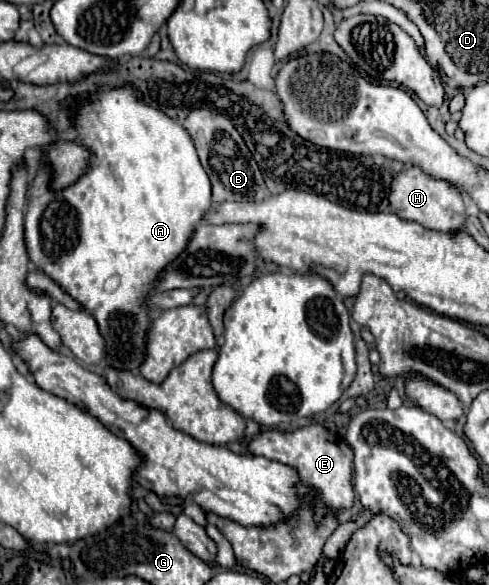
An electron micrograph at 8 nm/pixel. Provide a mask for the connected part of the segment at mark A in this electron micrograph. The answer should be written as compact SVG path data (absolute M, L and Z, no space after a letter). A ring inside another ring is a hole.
M129 85L119 87L119 89L111 89L111 91L103 91L103 93L99 93L99 97L95 101L89 101L87 105L77 105L75 127L79 131L79 143L93 151L91 169L75 185L71 185L71 187L67 187L63 191L49 191L51 169L49 169L47 163L41 163L41 169L39 169L35 181L33 181L33 187L31 187L29 207L27 207L27 215L25 215L27 253L29 253L31 263L41 273L51 277L65 293L69 293L79 305L83 305L83 309L87 309L93 315L93 319L97 321L99 333L101 333L101 337L105 341L105 361L107 361L107 365L113 367L113 369L119 369L119 371L137 373L137 369L143 365L143 361L147 357L147 329L151 325L151 311L145 309L145 301L147 301L149 295L155 293L157 281L161 279L161 273L165 273L165 265L169 265L169 261L177 259L179 253L185 251L185 245L189 245L197 223L203 221L203 217L211 209L211 183L209 183L209 177L207 177L205 169L199 163L199 157L195 153L195 147L193 147L193 141L191 141L189 133L185 133L185 129L177 121L173 121L171 117L165 117L165 113L145 105L137 97L137 93L133 93L133 89L129 89Z

